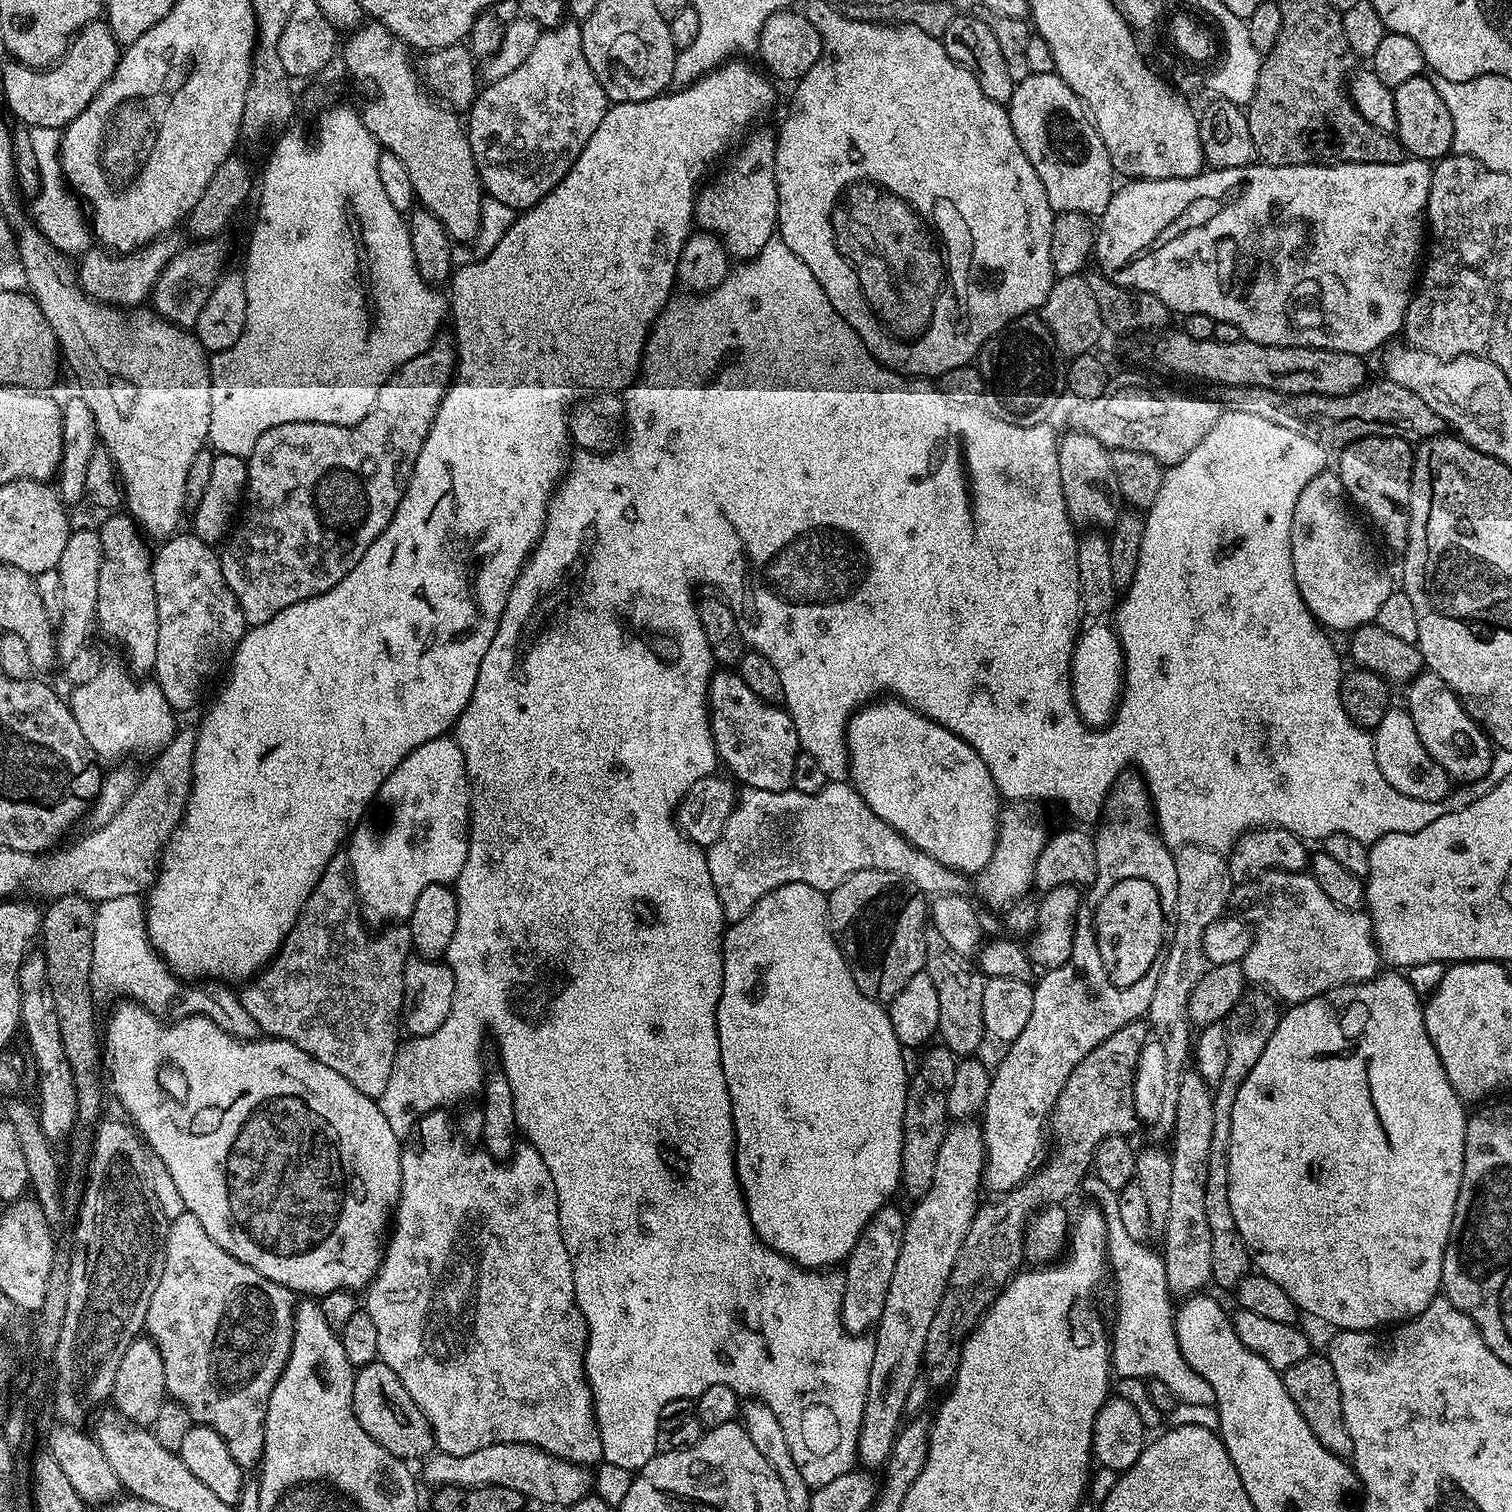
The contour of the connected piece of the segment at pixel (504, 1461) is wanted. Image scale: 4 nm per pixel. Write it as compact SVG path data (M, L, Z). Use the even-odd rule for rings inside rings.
M502 1442L501 1444L482 1446L482 1450L474 1450L474 1454L462 1454L461 1456L451 1456L437 1451L423 1461L422 1467L424 1467L424 1480L428 1484L466 1489L481 1488L482 1486L506 1486L510 1490L518 1490L518 1494L522 1494L529 1501L537 1500L540 1504L570 1506L593 1491L594 1476L585 1465L571 1464L568 1460L552 1456L543 1448L535 1448L529 1444L519 1444L518 1442Z

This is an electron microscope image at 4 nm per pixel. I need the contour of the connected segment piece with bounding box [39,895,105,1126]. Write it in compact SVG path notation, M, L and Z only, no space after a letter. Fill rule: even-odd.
M60 896L54 901L51 901L43 909L42 919L40 922L40 934L39 939L41 941L44 940L44 945L42 945L42 951L44 953L44 957L46 958L46 974L48 975L48 985L50 986L50 990L54 994L54 1006L58 1010L58 1030L62 1032L62 1046L66 1050L66 1058L70 1062L70 1066L72 1067L72 1090L74 1093L74 1120L77 1125L80 1124L89 1124L89 1126L95 1125L97 1121L101 1119L102 1113L100 1113L100 1107L104 1104L104 1092L105 1089L102 1087L102 1076L96 1073L96 1067L101 1067L102 1064L102 1038L98 1033L98 1028L96 1032L96 1013L98 1013L98 1007L91 1000L91 988L90 988L90 968L91 963L93 961L93 949L94 949L94 922L95 922L95 914L96 909L94 907L93 901L88 900L84 896Z

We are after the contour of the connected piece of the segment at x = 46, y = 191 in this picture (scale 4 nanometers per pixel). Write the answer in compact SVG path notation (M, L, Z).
M58 128L52 132L40 132L38 143L34 147L40 171L41 197L44 198L43 206L38 212L38 216L40 216L38 227L41 232L47 234L49 239L55 240L63 248L66 256L76 258L81 255L82 250L93 247L94 236L86 223L85 209L82 207L81 201L70 191L64 178L64 172L60 168L61 135L61 129Z

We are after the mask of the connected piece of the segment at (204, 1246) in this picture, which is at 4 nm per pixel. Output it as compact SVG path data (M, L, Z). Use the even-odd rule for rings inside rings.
M184 1211L178 1218L174 1218L168 1225L168 1237L164 1243L164 1265L162 1266L162 1278L158 1278L158 1286L154 1286L154 1294L150 1298L150 1310L146 1310L146 1322L144 1323L147 1335L158 1346L162 1354L162 1370L166 1374L166 1390L171 1399L177 1400L190 1414L193 1424L210 1426L210 1430L218 1430L224 1441L228 1443L230 1454L234 1462L245 1470L255 1469L264 1459L264 1423L266 1422L266 1410L270 1402L270 1394L274 1390L276 1380L282 1374L286 1362L290 1358L292 1349L292 1335L294 1334L294 1293L289 1288L283 1288L280 1284L270 1282L258 1270L238 1262L206 1230L202 1230L202 1222L194 1218L194 1214Z

